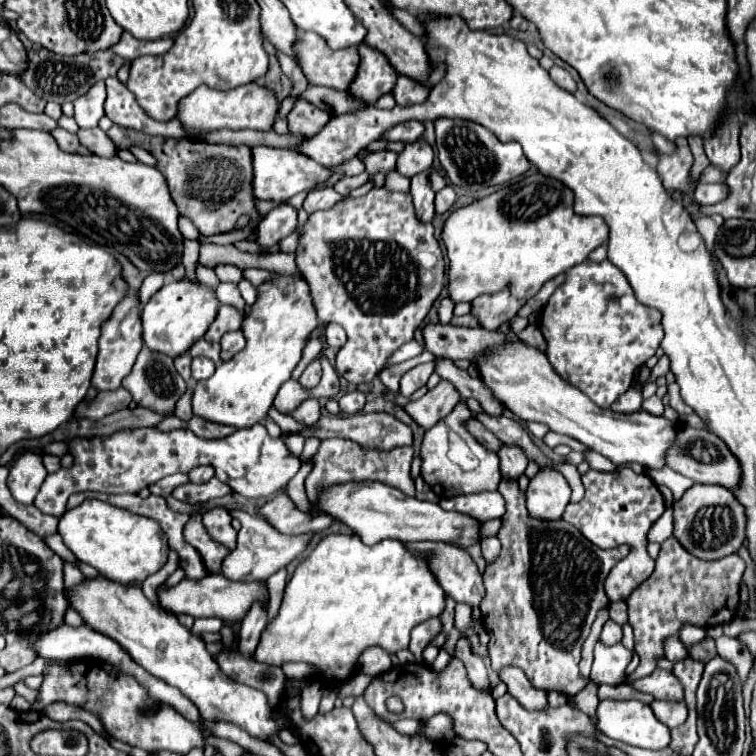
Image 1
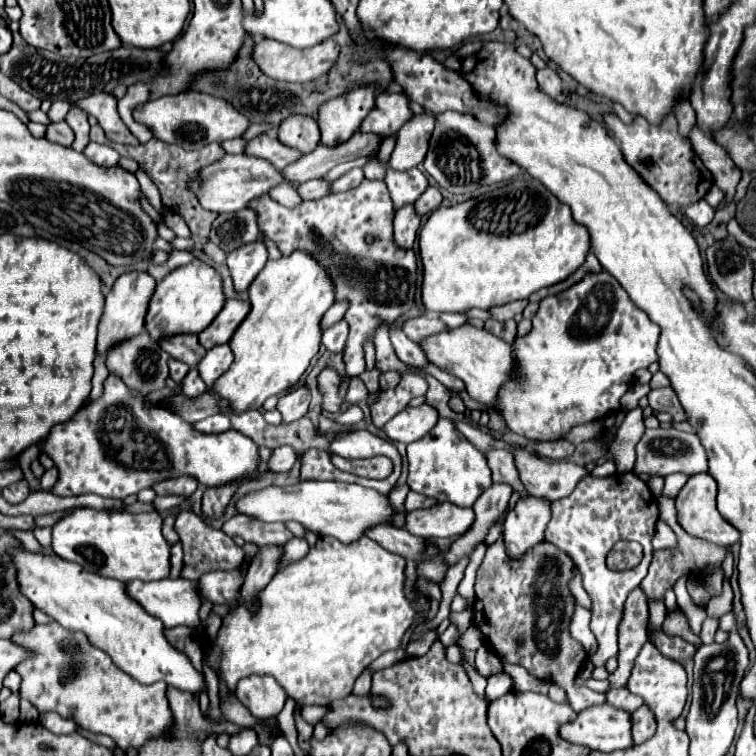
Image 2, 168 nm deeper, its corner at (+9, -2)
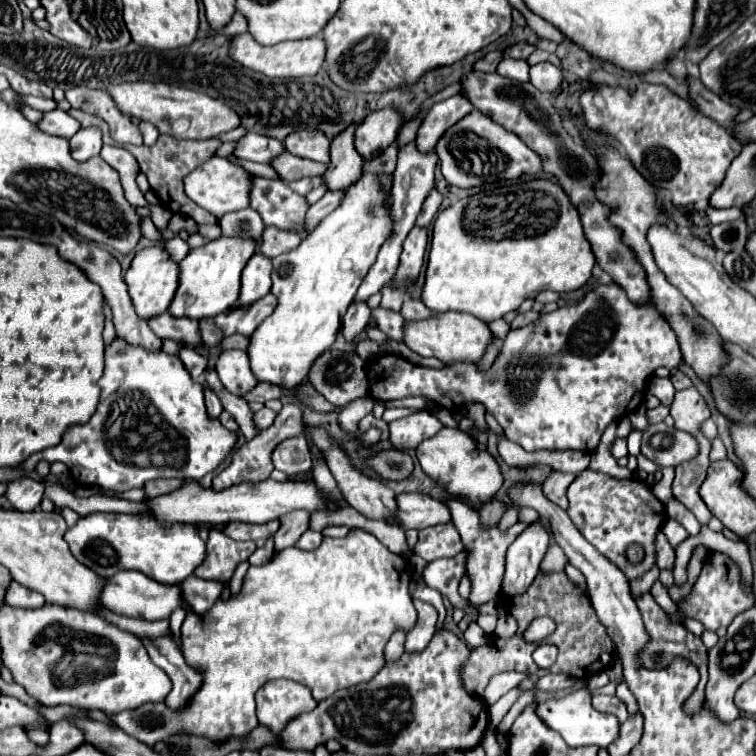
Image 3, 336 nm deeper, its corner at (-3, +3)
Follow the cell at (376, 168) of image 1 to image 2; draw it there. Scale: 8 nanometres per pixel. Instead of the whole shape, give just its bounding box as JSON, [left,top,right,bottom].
[332,168,364,192]

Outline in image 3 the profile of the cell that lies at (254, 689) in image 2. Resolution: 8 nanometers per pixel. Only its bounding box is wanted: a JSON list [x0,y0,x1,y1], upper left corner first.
[256,679,316,735]

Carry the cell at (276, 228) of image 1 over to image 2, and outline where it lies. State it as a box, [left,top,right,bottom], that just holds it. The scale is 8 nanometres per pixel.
[226,232,268,292]

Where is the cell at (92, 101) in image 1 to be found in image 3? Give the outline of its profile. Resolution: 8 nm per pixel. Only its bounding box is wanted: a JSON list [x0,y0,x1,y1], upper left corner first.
[70,127,102,161]

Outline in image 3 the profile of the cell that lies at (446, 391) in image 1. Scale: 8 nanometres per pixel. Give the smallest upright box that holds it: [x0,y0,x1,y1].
[390,411,442,451]

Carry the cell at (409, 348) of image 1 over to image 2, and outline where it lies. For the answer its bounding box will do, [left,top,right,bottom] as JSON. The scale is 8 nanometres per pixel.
[360,368,380,392]

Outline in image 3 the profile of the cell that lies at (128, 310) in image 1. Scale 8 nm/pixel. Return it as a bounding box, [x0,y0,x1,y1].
[124,245,180,319]

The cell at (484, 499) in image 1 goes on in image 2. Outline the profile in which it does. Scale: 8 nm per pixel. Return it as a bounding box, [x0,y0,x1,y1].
[406,502,476,538]

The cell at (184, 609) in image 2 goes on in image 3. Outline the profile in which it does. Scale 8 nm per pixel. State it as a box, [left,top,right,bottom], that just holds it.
[100,571,182,621]

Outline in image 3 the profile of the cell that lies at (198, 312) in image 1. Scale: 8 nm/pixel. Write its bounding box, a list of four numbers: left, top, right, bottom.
[168,237,260,319]

